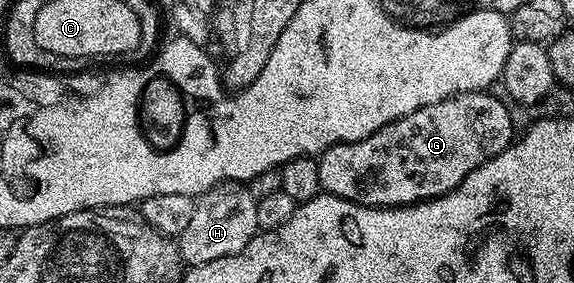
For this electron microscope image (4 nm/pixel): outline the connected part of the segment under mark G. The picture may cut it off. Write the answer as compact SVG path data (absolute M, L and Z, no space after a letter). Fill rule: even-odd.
M472 90L427 104L354 142L340 142L319 155L322 191L360 206L414 206L456 188L475 168L514 141L513 118L493 92Z

